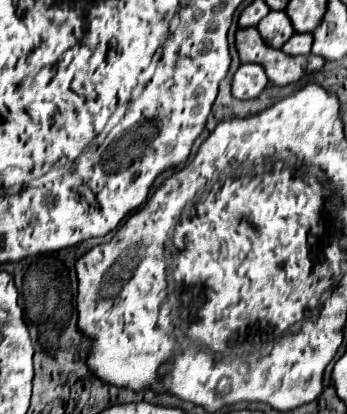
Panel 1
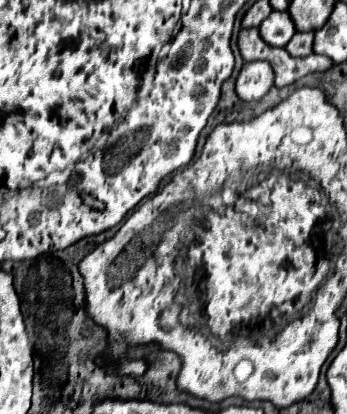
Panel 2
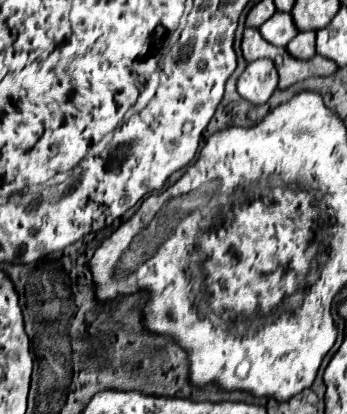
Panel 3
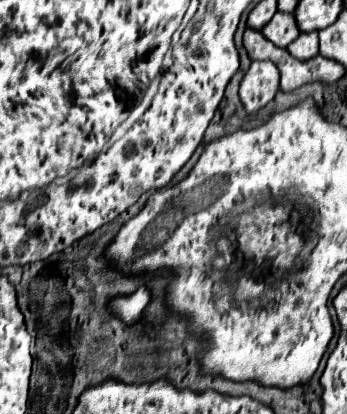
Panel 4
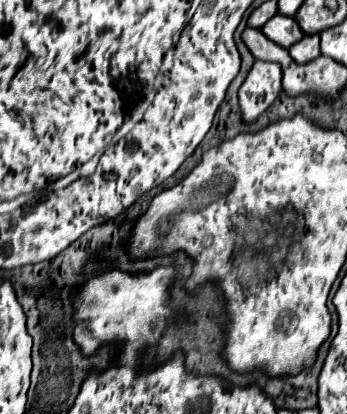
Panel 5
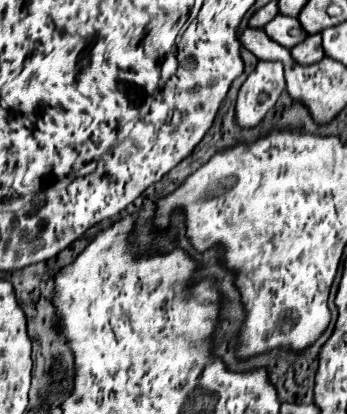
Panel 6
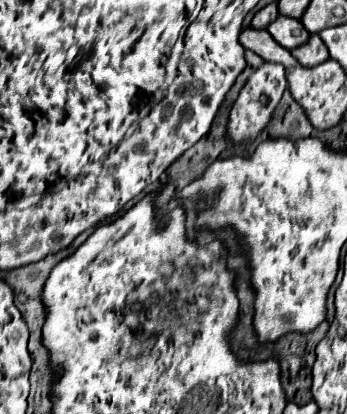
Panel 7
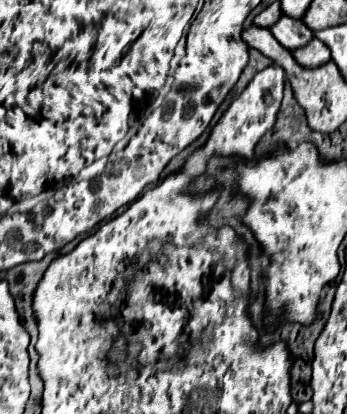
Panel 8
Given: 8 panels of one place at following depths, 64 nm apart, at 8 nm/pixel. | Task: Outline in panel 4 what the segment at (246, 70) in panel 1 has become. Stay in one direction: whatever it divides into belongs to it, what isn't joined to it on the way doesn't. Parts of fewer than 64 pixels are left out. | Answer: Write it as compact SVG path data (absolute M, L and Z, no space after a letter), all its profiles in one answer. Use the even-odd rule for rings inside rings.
M252 62L240 82L240 100L248 114L262 110L280 90L280 72L272 62Z

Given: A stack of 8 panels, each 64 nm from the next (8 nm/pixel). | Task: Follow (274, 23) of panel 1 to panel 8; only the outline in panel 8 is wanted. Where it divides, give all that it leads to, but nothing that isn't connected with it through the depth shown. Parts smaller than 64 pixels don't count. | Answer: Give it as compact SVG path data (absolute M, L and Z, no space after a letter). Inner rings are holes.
M282 16L272 28L270 32L274 34L274 38L286 46L288 50L296 50L296 48L302 48L306 46L312 38L314 38L314 32L302 22L302 20L296 20L296 18L290 18L290 16Z

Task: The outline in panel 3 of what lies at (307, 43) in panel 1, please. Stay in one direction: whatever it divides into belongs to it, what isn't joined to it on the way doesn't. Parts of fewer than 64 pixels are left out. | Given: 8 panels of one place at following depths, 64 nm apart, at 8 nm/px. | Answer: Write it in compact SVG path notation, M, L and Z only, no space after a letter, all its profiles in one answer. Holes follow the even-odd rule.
M300 32L286 48L294 58L312 58L316 54L316 32Z

